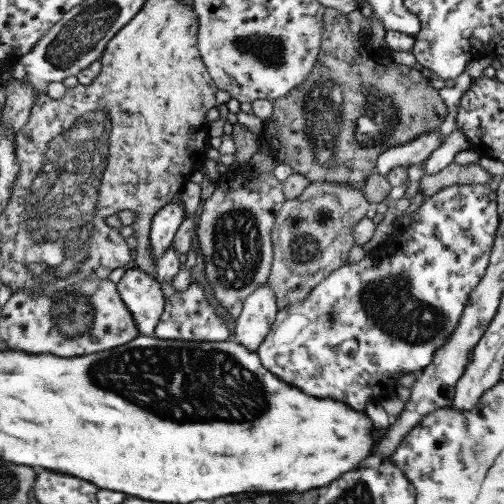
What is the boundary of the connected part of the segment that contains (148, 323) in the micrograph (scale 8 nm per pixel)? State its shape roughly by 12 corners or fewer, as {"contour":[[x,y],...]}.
{"contour":[[130,269],[119,292],[144,336],[155,337],[167,312],[162,283]]}

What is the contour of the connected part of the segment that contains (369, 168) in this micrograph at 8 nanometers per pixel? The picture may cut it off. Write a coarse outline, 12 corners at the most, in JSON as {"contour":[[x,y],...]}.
{"contour":[[326,14],[310,78],[263,139],[310,182],[363,188],[448,114],[422,71]]}

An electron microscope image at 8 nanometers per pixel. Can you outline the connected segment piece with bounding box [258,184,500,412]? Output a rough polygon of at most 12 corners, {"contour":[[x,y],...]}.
{"contour":[[489,185],[422,199],[279,312],[264,366],[358,412],[460,325]]}

